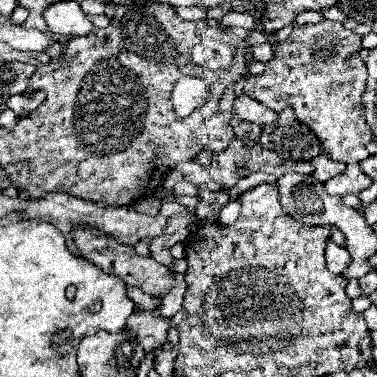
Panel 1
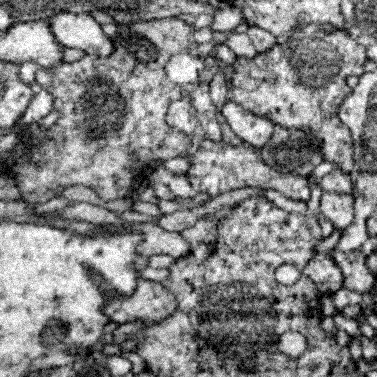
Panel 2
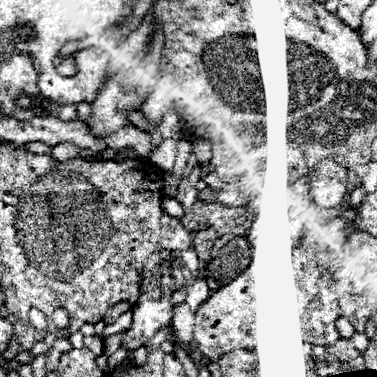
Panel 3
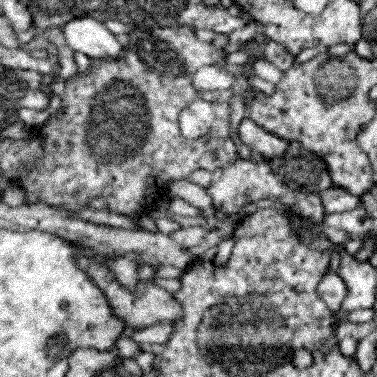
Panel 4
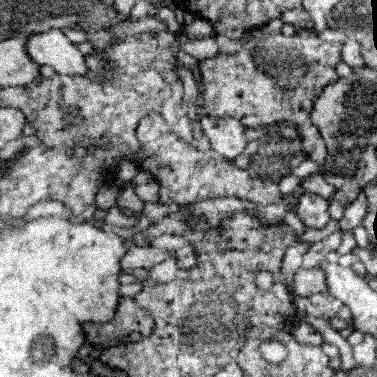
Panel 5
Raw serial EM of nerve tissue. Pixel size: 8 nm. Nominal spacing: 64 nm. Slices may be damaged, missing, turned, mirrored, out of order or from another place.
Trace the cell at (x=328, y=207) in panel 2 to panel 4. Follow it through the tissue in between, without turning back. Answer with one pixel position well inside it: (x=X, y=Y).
(x=357, y=224)

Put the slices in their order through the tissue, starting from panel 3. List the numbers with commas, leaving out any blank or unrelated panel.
3, 1, 4, 2, 5

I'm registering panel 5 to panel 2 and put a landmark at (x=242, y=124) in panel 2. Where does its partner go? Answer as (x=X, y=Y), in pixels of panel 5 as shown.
(x=213, y=134)

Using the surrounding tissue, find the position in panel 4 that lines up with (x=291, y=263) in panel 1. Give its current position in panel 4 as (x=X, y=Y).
(x=287, y=293)

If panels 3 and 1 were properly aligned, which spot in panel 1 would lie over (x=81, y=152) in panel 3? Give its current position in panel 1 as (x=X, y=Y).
(x=177, y=291)

